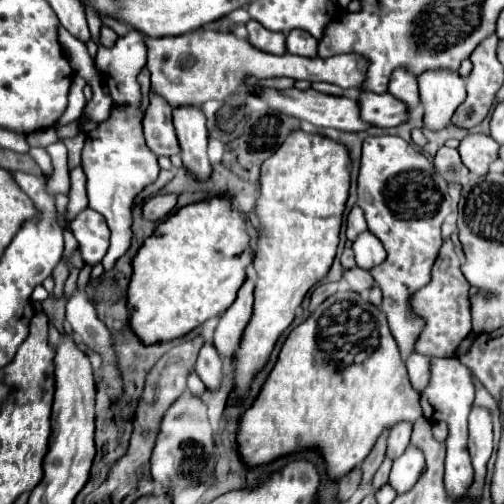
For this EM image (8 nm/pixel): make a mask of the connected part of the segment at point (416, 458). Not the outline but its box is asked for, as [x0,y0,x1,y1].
[389,445,425,495]

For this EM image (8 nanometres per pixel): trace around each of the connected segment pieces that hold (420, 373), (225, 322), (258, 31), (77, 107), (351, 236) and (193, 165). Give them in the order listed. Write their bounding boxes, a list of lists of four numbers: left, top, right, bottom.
[[405,353,431,393],[213,267,257,359],[247,21,287,55],[55,77,87,127],[347,205,367,241],[173,107,211,179]]

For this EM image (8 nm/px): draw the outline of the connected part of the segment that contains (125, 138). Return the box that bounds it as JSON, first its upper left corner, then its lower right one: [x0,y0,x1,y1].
[83,6,159,271]

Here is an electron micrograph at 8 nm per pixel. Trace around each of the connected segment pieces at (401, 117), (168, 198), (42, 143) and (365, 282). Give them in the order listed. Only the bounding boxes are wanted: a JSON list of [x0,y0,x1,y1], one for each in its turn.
[[359,91,409,127],[143,195,177,221],[27,127,59,147],[343,267,375,293]]

